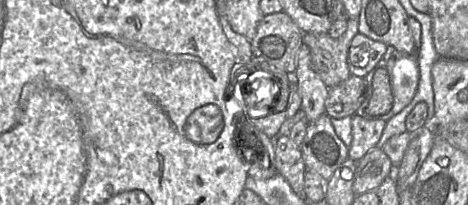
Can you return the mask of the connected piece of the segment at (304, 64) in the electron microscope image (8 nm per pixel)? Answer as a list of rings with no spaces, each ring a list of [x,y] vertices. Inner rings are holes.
[[[303,44],[298,52],[294,83],[301,96],[301,111],[305,120],[312,122],[325,114],[329,88],[312,68],[309,48]]]

